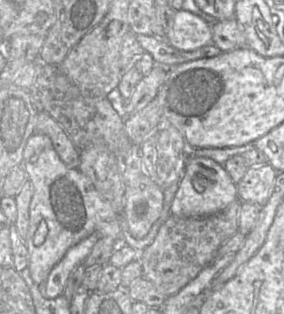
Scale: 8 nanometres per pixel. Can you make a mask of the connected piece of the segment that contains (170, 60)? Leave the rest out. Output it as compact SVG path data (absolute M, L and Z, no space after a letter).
M138 34L136 38L144 51L152 56L156 64L167 68L192 60L214 57L222 52L213 45L201 47L194 51L182 51L151 35Z

